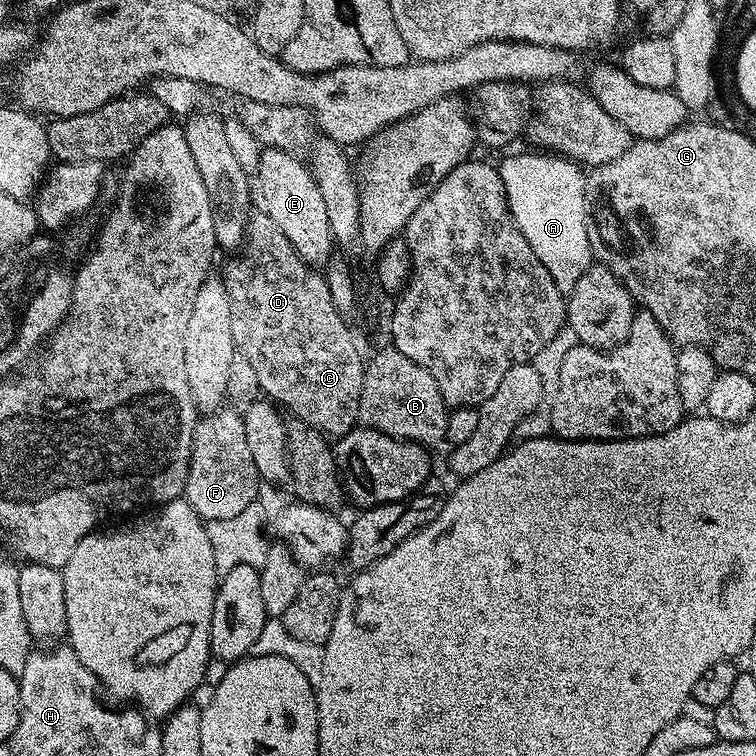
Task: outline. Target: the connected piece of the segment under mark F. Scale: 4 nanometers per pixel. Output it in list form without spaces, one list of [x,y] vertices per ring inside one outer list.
[[[224,411],[205,415],[197,423],[196,437],[192,440],[192,461],[184,496],[205,522],[241,514],[246,506],[258,500],[262,487],[260,471],[254,466],[254,453],[250,451],[250,438],[246,436],[244,417],[239,411]]]

